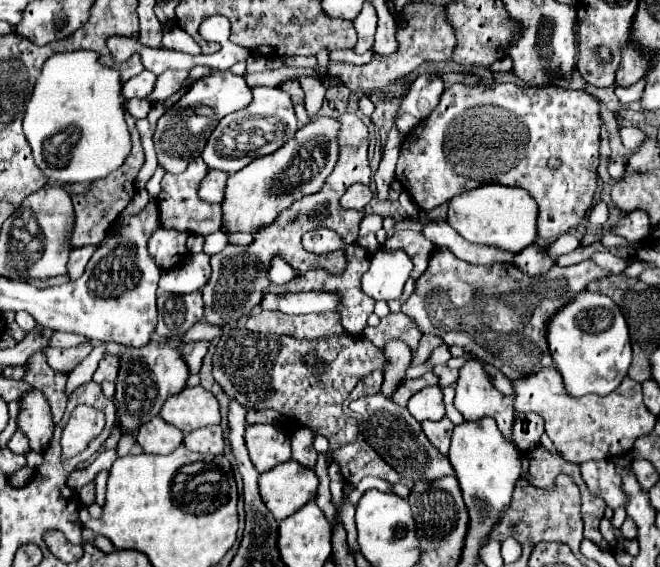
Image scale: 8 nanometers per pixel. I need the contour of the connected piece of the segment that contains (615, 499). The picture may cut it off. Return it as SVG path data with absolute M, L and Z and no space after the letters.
M611 459L587 461L579 465L580 472L589 491L601 497L607 507L619 509L625 507L629 495L622 489L622 480Z

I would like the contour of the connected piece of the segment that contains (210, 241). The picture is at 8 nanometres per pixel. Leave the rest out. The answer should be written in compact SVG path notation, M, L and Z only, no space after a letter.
M221 231L205 236L204 240L203 252L209 256L221 252L228 243L227 236Z

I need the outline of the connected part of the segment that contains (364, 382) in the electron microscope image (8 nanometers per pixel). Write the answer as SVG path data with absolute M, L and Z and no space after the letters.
M373 371L371 375L365 375L365 377L357 383L357 387L351 391L351 395L349 395L347 399L353 401L353 399L365 397L365 395L375 395L375 393L379 393L381 383L383 383L383 371Z

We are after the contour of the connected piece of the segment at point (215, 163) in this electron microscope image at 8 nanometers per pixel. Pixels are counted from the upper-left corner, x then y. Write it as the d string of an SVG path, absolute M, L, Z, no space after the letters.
M255 87L253 101L249 103L249 107L235 111L219 121L219 125L205 143L201 159L209 165L209 169L237 173L251 161L277 151L285 141L289 141L295 135L297 129L299 123L289 95L283 89Z

